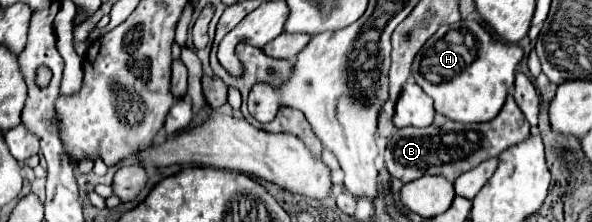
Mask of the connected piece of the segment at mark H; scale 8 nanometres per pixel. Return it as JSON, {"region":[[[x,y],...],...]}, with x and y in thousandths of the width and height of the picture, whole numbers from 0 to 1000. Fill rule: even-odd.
{"region":[[[785,86],[742,122],[701,248],[694,329],[701,374],[735,455],[738,509],[762,545],[819,554],[846,500],[880,266],[880,212],[836,185],[813,104]]]}

